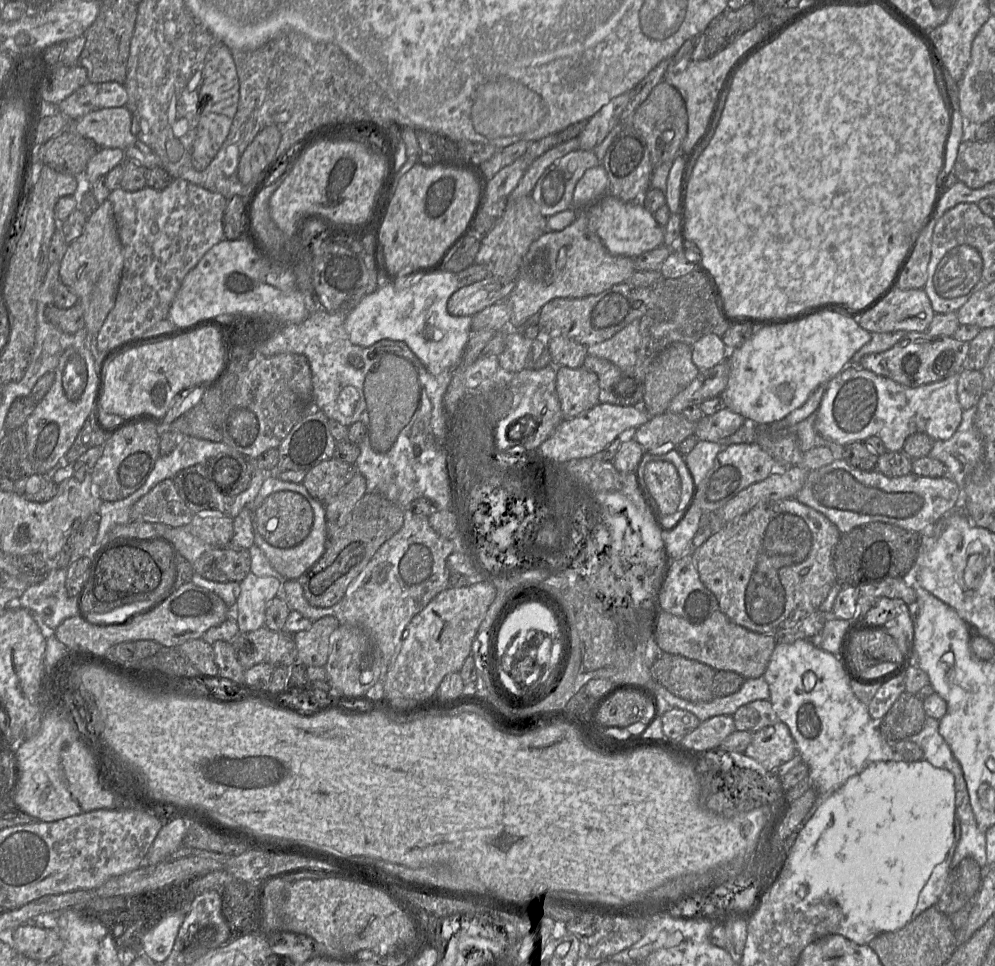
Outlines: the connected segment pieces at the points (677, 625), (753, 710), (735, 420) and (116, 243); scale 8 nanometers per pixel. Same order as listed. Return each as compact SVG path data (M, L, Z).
M658 610L653 636L663 653L683 656L716 670L734 671L746 679L764 675L776 645L774 636L747 630L732 622L719 610L701 623L692 623L682 617Z
M755 700L741 706L733 715L737 731L756 732L779 721L770 700Z
M724 407L711 416L704 415L696 422L694 436L699 441L718 442L736 432L746 422L742 415Z
M108 200L98 205L95 212L86 219L82 234L68 244L68 248L60 262L59 278L78 297L78 303L84 310L85 329L91 336L98 334L108 313L115 304L122 269L123 269L123 248L119 239L117 226L114 218L112 203Z

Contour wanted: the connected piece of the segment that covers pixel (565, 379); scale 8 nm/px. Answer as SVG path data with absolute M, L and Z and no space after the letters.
M583 366L557 367L556 392L564 419L579 416L600 403L598 377Z

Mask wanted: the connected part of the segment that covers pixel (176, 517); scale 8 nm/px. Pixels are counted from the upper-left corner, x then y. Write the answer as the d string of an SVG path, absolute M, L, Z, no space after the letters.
M166 479L132 506L130 521L188 527L193 515L179 495L173 479Z

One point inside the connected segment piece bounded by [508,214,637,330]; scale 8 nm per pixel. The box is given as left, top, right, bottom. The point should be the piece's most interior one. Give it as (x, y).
(571, 263)

